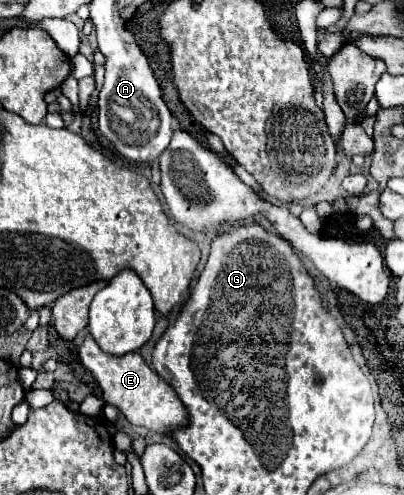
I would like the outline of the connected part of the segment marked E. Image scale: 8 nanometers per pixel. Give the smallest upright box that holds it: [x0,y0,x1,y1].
[79,336,189,436]

